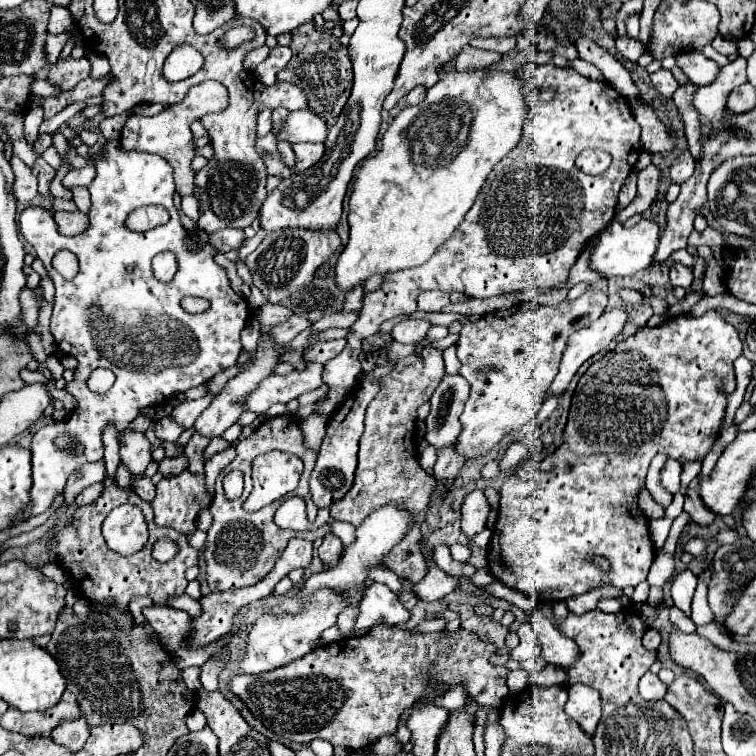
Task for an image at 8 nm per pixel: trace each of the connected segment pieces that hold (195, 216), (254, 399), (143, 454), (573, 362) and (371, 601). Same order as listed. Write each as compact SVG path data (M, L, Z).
M194 195L182 197L181 209L192 220L197 221L199 219L198 201Z
M308 364L304 372L290 372L286 376L268 376L264 378L258 388L254 388L244 398L244 410L264 416L266 410L276 402L290 402L304 392L316 390L320 386L322 364Z
M124 432L120 440L120 458L130 474L142 474L152 460L150 442L144 432Z
M608 310L598 320L594 320L588 328L574 332L570 336L568 348L564 350L564 356L560 362L560 372L556 374L556 380L550 384L546 398L548 396L562 396L564 390L568 388L572 376L576 374L576 370L588 358L592 358L596 352L606 348L622 332L624 324L626 324L626 312Z
M368 582L360 600L360 616L354 627L368 628L378 620L384 620L388 626L396 626L408 622L408 618L408 610L386 584Z

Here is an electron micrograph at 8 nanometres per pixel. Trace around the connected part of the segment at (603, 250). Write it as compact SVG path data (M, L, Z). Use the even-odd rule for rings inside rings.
M640 220L634 228L622 228L620 222L612 222L604 232L600 232L598 244L590 252L590 270L598 272L604 280L618 276L632 276L634 272L646 270L656 252L656 244L660 238L660 228L654 220Z

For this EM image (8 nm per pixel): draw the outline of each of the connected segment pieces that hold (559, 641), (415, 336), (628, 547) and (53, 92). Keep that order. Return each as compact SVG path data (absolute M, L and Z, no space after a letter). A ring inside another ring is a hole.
M534 610L530 616L526 616L526 620L532 626L536 626L538 640L542 644L542 656L548 662L552 662L556 666L564 666L564 664L572 664L572 660L576 660L576 644L572 644L572 640L562 636L544 614Z
M402 320L400 324L396 324L392 328L392 336L396 342L402 342L402 344L412 344L412 342L418 342L426 336L428 328L432 324L428 320Z
M708 310L704 316L694 318L694 316L678 316L668 320L662 326L656 328L640 328L636 334L632 334L630 338L618 342L614 346L614 350L606 352L600 360L592 362L590 368L582 374L574 396L572 396L572 406L570 406L570 416L568 416L568 424L564 430L564 442L562 446L548 458L544 460L522 460L518 464L518 468L512 472L512 476L502 484L500 488L500 508L498 508L498 520L494 526L494 534L490 540L490 548L488 548L488 568L490 574L500 580L502 584L506 584L512 590L522 592L528 598L534 598L538 602L558 602L558 600L568 600L572 596L584 594L592 588L598 588L602 584L612 584L616 588L626 588L626 586L636 586L640 582L646 580L650 564L654 562L654 548L650 542L650 532L648 532L648 518L638 510L636 504L636 496L640 490L640 484L644 484L646 480L646 472L650 466L650 460L656 456L656 452L664 452L666 456L686 464L690 460L696 458L704 458L710 448L716 442L716 432L718 426L722 422L722 414L726 408L726 396L734 392L734 368L732 362L742 354L742 342L738 338L736 328L726 322L722 318L720 312L716 310ZM594 556L604 556L610 562L610 570L604 572L598 568L596 562L592 562Z
M35 78L30 86L30 91L32 94L40 96L57 96L60 94L61 90L52 86L48 81Z

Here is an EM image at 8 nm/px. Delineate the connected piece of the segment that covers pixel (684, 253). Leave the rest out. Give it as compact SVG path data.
M686 248L673 252L671 257L675 262L679 262L691 269L694 267L696 262L694 256L691 255Z

